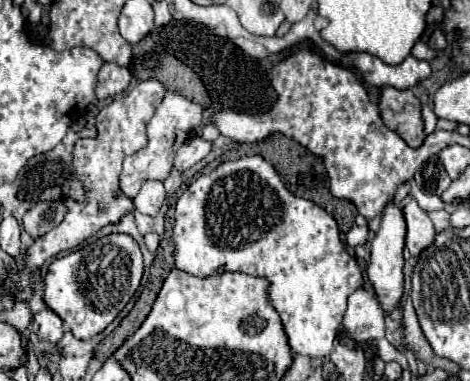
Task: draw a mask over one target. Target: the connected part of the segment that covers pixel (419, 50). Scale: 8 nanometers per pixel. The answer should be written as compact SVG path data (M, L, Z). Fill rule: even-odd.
M418 41L418 43L412 47L412 55L414 55L416 59L424 59L424 61L430 61L430 59L434 59L436 51L432 51L432 49L430 49L430 47L426 47L422 41Z

